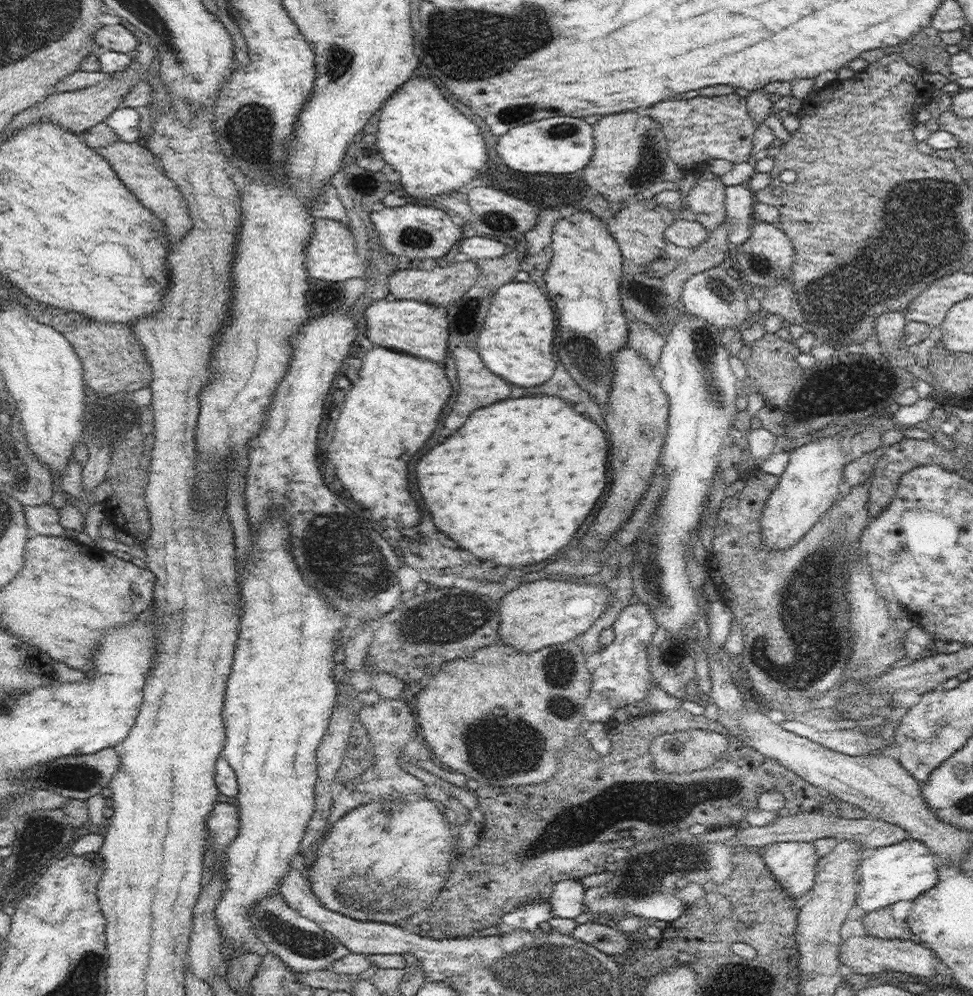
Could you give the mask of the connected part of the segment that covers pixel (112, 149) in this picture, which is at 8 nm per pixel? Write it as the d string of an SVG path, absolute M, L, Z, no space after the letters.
M118 138L105 147L96 149L114 169L118 178L131 190L132 194L152 210L154 216L158 216L163 222L163 229L169 236L169 241L176 243L191 229L191 218L186 199L179 188L165 175L162 163L146 148L140 146L137 141L129 143Z

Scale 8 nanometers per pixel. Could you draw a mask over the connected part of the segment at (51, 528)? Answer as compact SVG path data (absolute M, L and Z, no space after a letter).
M52 503L23 506L27 528L31 533L55 537L67 537L66 529L61 525L59 509Z

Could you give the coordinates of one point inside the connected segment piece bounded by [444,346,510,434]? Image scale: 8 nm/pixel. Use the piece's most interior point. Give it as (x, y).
(478, 385)

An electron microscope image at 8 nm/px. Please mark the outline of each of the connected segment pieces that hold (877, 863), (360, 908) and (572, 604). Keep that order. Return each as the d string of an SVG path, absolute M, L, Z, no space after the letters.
M908 838L877 848L869 852L858 866L857 905L870 913L900 900L914 900L938 883L937 868L936 856L919 840Z
M419 800L418 802L392 802L382 801L372 804L364 804L358 808L350 810L340 820L332 825L332 828L327 832L327 835L318 842L318 852L314 864L306 871L305 875L322 906L339 912L359 921L374 921L384 923L400 923L407 917L412 915L422 915L430 909L430 906L437 899L437 895L442 890L444 882L446 882L450 867L454 864L454 859L458 858L458 853L454 852L456 848L457 838L452 837L450 830L453 824L448 816L442 813L433 800Z
M540 579L526 582L513 588L500 599L501 621L499 624L500 642L517 651L533 653L554 644L564 644L586 632L604 613L612 601L612 590L599 579L596 583L576 583L563 579Z

